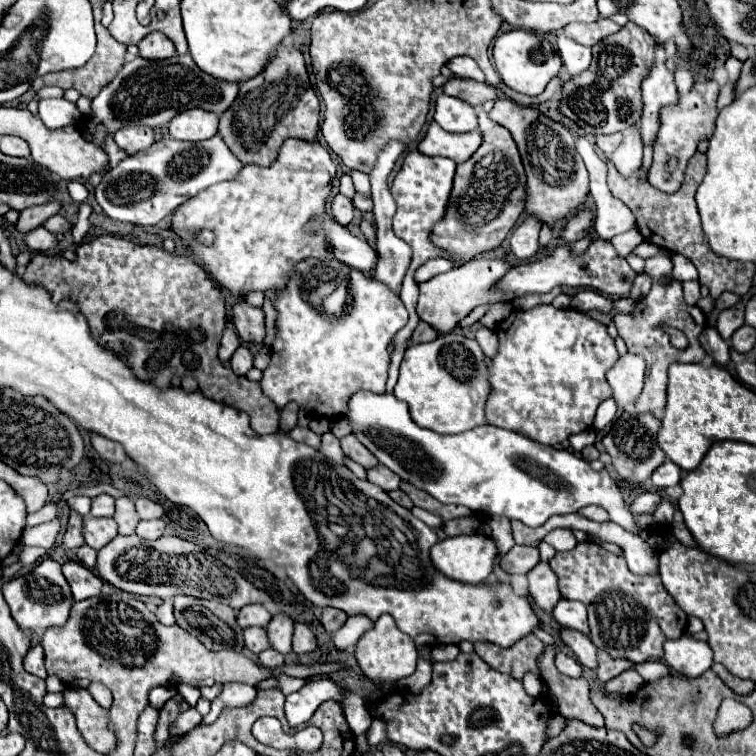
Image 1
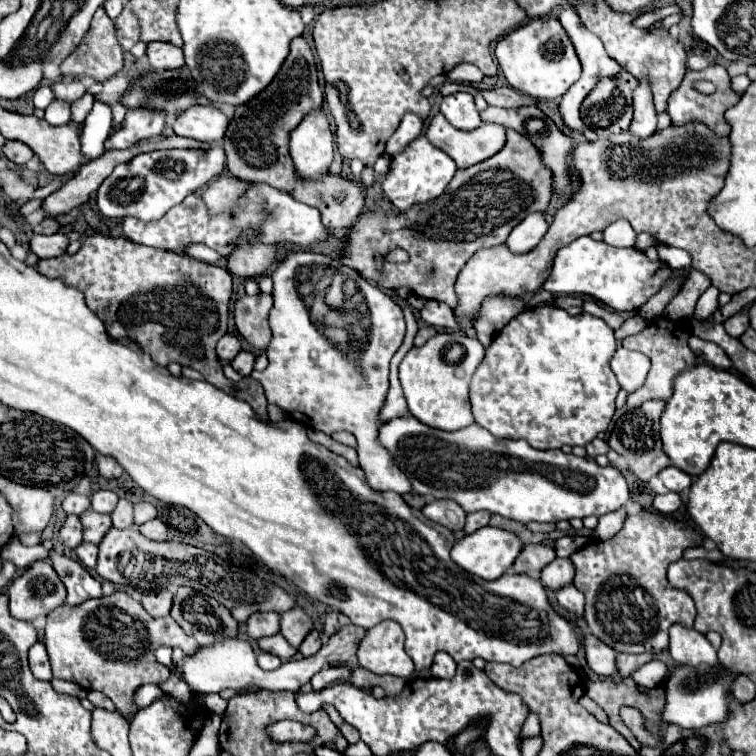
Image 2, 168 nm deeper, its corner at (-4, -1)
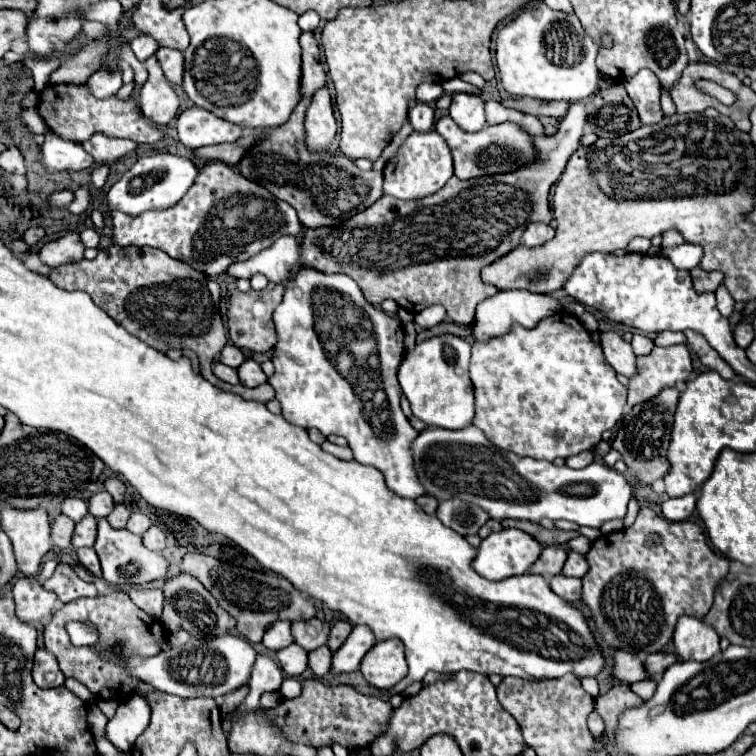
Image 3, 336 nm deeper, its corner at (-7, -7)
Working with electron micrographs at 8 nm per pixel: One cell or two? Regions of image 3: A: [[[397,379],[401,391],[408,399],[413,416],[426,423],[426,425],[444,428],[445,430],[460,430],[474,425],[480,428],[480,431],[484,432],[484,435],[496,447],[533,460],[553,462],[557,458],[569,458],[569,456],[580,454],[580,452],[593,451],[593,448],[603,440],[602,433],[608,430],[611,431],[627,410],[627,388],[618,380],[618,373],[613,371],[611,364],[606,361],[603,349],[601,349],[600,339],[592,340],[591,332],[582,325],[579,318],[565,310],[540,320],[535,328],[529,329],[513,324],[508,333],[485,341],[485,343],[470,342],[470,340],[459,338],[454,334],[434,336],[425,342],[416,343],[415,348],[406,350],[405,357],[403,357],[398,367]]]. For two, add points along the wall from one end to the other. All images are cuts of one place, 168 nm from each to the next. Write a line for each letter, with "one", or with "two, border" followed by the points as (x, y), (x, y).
A: two, border (471, 342), (468, 375), (472, 384), (474, 399), (472, 424)

